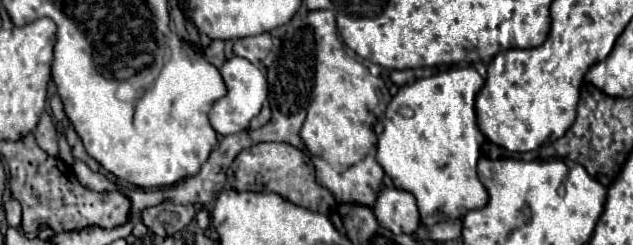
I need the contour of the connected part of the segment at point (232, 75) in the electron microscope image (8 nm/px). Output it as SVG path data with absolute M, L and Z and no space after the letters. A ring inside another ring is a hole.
M242 57L228 59L222 65L220 73L222 73L224 83L228 87L228 93L222 99L218 99L214 103L214 107L210 109L210 123L212 123L212 127L218 135L240 133L240 131L248 129L250 121L260 113L262 103L266 101L266 95L268 95L268 83L266 83L266 77L264 77L262 69L250 63L248 59L242 59Z

